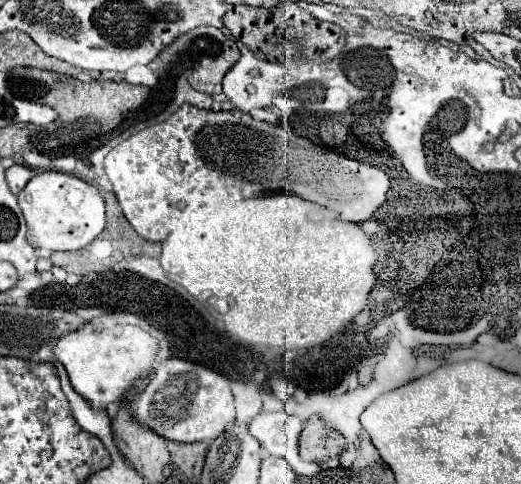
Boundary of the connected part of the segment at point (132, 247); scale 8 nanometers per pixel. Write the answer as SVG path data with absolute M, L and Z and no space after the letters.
M103 193L103 199L107 203L107 225L101 231L101 235L97 235L97 239L93 239L93 243L89 243L87 247L73 251L73 253L53 253L51 261L53 265L63 267L69 273L77 273L77 275L87 275L87 273L101 273L111 269L113 263L131 257L131 255L149 255L153 259L157 259L161 255L161 245L159 243L149 243L143 237L137 235L137 231L133 227L129 227L129 221L123 217L123 211L117 203L117 197L113 193Z

